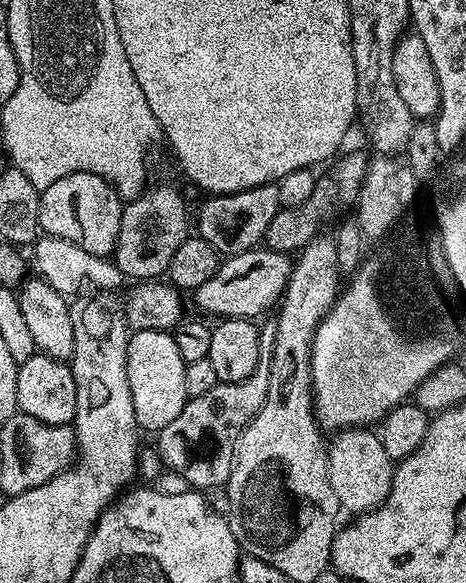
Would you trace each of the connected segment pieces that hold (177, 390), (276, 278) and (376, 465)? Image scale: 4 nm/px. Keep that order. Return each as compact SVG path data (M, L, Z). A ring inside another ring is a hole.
M151 328L141 332L133 331L128 338L126 346L126 378L130 378L130 398L134 398L134 414L136 415L137 425L144 428L151 434L158 434L178 414L182 414L182 406L189 400L189 394L186 390L186 370L182 354L178 354L178 342L174 342L172 332L165 330L159 332Z
M257 246L249 252L237 251L221 263L220 269L194 290L196 304L215 318L257 318L267 308L275 309L284 295L292 273L289 253L275 252L267 246Z
M345 428L337 431L336 436L327 445L330 486L338 494L338 502L345 513L363 514L380 507L390 494L394 462L386 454L379 435L375 431L363 428Z

